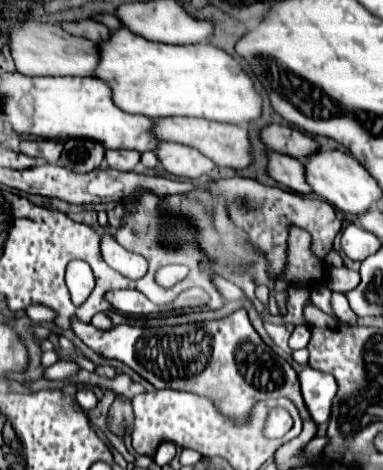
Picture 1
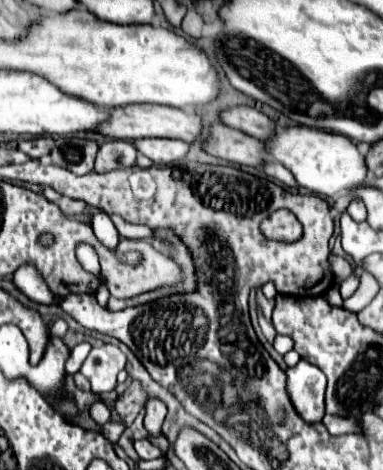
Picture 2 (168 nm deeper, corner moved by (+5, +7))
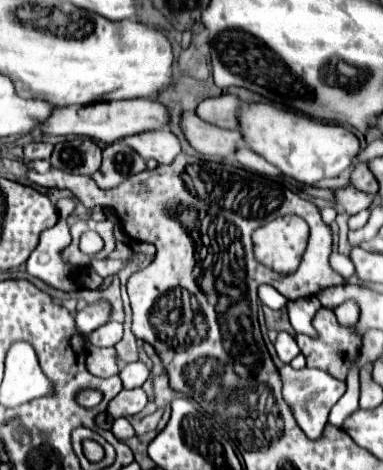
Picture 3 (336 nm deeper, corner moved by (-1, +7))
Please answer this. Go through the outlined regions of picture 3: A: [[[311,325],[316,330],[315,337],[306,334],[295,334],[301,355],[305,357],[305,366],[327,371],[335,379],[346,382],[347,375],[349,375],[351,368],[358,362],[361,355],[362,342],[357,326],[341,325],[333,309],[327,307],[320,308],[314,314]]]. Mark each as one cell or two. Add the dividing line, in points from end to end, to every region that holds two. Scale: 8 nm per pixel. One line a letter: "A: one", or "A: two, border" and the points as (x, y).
A: one

